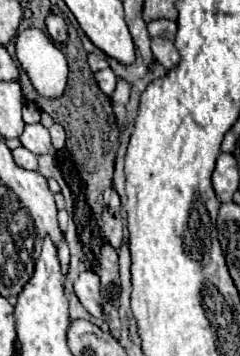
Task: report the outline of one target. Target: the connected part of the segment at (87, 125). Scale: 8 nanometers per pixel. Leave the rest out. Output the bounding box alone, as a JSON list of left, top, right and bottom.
[24,27,118,219]

